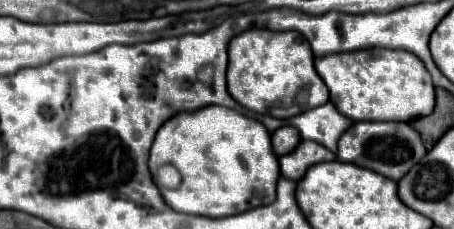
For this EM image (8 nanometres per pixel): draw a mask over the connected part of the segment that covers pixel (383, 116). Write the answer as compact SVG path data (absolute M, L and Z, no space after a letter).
M364 49L316 59L316 71L330 89L330 101L352 121L412 121L434 111L434 83L424 63L400 49Z

